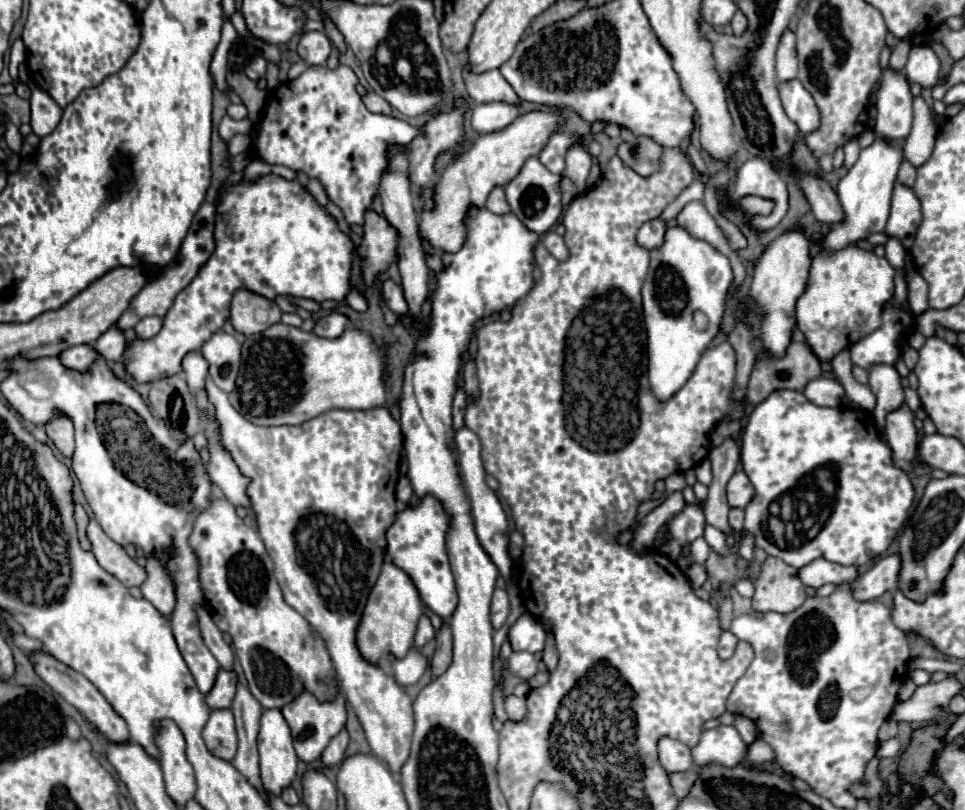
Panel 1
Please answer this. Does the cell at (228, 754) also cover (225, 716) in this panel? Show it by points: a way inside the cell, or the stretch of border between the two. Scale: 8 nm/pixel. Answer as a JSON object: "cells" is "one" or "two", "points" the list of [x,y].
{"cells":"one","points":[[231,751]]}

